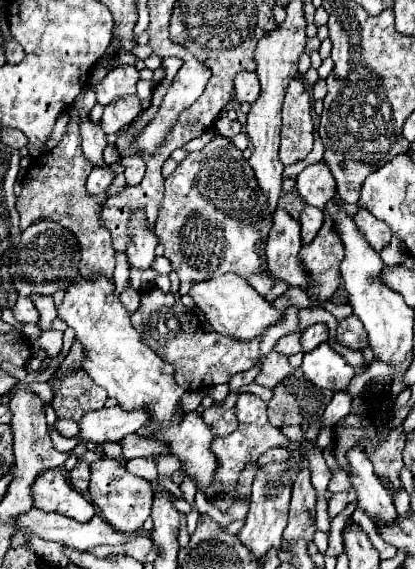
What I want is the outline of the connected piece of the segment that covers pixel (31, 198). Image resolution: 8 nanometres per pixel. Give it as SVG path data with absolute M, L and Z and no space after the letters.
M86 86L74 100L70 122L66 126L66 132L58 146L44 152L42 158L38 158L30 170L30 182L22 186L22 194L18 196L16 210L20 214L20 228L26 230L36 220L52 220L58 222L62 228L70 230L74 238L78 240L80 248L80 274L92 276L94 272L102 272L106 276L112 276L114 272L114 248L110 232L100 226L102 216L102 204L106 202L106 194L92 196L86 192L86 178L90 170L94 168L92 162L88 162L80 148L80 132L78 132L78 116L82 112L90 112L96 106L96 94L90 86Z

